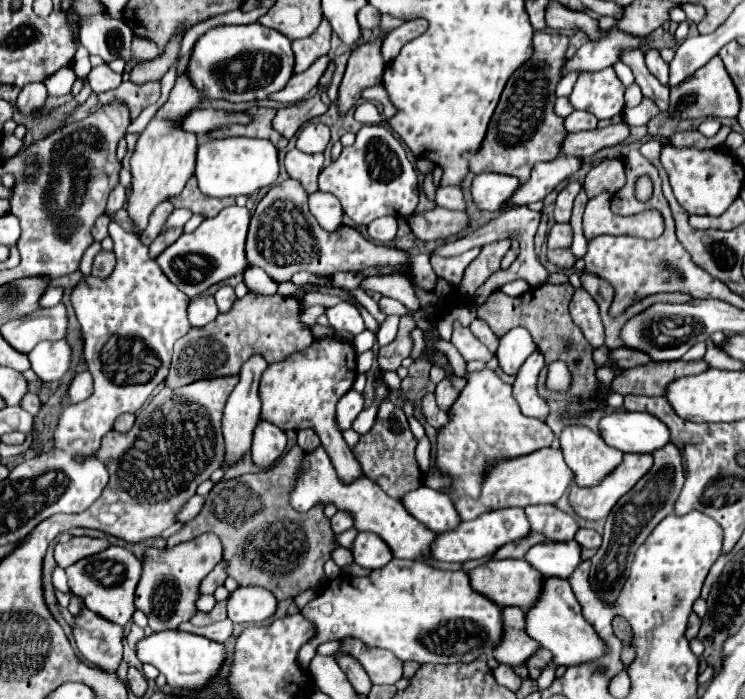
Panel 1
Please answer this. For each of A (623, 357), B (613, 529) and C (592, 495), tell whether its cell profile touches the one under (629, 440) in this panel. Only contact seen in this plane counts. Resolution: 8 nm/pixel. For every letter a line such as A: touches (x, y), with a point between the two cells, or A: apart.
A: apart
B: touches (660, 447)
C: touches (637, 453)

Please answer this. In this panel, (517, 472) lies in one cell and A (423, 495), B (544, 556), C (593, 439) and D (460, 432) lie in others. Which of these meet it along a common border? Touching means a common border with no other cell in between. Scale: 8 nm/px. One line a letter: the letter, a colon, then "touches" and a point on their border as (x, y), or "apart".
A: touches (457, 511)
B: apart
C: touches (567, 464)
D: touches (492, 467)

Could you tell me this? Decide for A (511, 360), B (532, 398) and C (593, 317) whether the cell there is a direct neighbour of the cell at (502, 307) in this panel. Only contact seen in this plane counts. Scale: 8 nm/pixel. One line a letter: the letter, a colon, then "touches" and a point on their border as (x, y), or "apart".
A: touches (526, 330)
B: touches (536, 386)
C: touches (577, 324)

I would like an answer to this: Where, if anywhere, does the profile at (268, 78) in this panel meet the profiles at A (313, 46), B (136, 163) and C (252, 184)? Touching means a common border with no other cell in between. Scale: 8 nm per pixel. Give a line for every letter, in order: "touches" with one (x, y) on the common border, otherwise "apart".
A: touches (294, 56)
B: touches (196, 85)
C: apart

